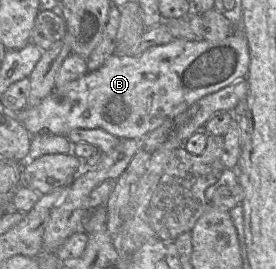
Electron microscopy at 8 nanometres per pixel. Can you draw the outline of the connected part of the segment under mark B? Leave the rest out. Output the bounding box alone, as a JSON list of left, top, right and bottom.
[16,26,249,140]

